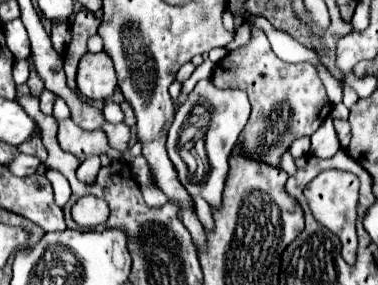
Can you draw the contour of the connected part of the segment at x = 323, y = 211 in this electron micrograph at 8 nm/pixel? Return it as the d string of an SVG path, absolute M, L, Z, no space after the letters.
M325 170L321 172L315 180L311 180L305 188L305 196L309 202L309 208L313 212L313 216L325 226L329 228L333 234L339 236L341 244L343 244L343 258L353 264L355 262L355 248L357 248L357 234L355 234L355 218L357 218L357 196L359 192L343 192L337 190L337 170Z

